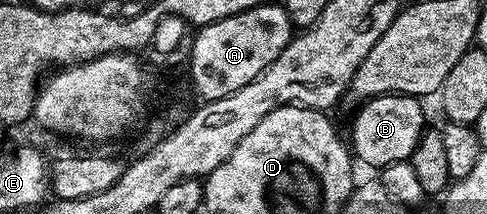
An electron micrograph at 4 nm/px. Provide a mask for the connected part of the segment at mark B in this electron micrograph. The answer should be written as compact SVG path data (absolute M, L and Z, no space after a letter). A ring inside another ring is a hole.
M392 94L389 96L371 97L371 99L368 100L366 104L362 105L362 107L360 107L358 111L356 111L359 113L356 114L355 121L353 121L351 124L351 140L349 136L349 144L350 147L353 149L354 155L358 157L358 159L360 156L360 158L363 159L365 163L372 164L372 166L375 167L375 170L382 170L382 168L386 164L392 164L393 162L397 162L398 160L410 160L411 155L413 154L413 150L417 146L417 142L419 141L420 136L422 136L425 131L425 123L423 124L423 108L419 104L422 103L420 103L420 101L413 96L400 96L398 94Z

